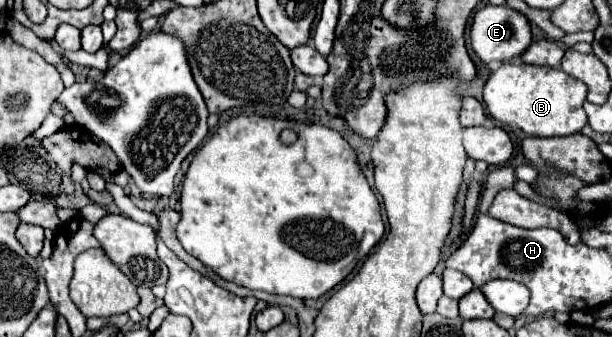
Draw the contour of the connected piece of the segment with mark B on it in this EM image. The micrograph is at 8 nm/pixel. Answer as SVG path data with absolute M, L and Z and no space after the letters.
M503 63L491 73L483 89L483 101L495 121L517 125L527 135L538 137L579 133L587 123L587 115L583 111L585 97L585 83L573 79L565 71L525 63Z

